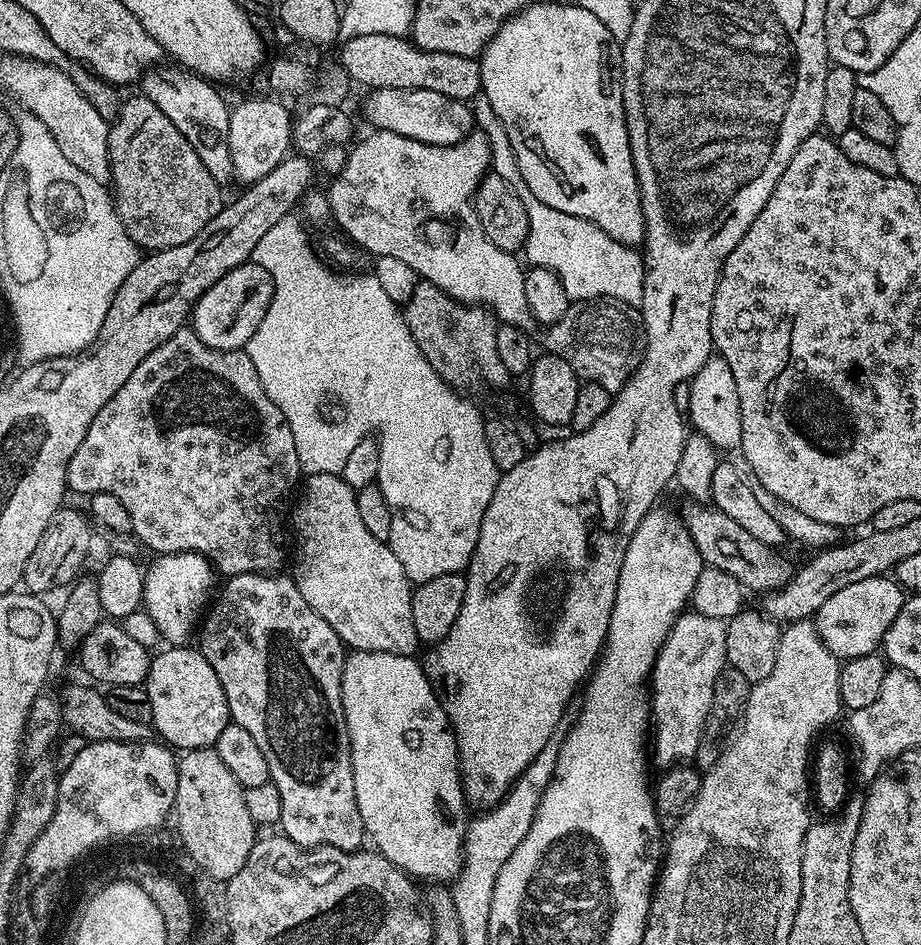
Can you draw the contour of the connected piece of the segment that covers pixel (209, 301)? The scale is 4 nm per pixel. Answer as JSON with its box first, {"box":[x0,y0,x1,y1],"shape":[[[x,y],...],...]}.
{"box":[190,264,274,352],"shape":[[[243,264],[222,274],[222,278],[218,278],[202,298],[198,298],[192,308],[190,327],[202,342],[206,342],[206,346],[223,352],[239,352],[247,349],[250,338],[254,338],[254,330],[262,326],[270,298],[274,298],[274,282],[270,274],[257,264]]]}

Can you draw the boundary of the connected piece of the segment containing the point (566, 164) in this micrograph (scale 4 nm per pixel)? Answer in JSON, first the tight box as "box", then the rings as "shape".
{"box":[480,2,646,248],"shape":[[[533,2],[528,8],[523,8],[518,15],[510,17],[507,22],[490,38],[490,42],[480,53],[480,87],[490,98],[490,106],[494,106],[494,114],[502,122],[506,134],[510,138],[510,146],[514,150],[514,158],[526,186],[530,186],[530,194],[538,198],[538,202],[546,202],[546,206],[554,206],[554,210],[562,210],[562,214],[570,214],[574,218],[586,218],[594,226],[598,226],[610,238],[622,242],[628,248],[643,245],[646,234],[646,218],[642,214],[642,198],[638,190],[638,178],[634,170],[634,158],[630,150],[630,138],[624,113],[624,82],[622,79],[622,48],[612,39],[610,30],[590,14],[590,10],[582,10],[579,3],[572,4],[540,4]]]}

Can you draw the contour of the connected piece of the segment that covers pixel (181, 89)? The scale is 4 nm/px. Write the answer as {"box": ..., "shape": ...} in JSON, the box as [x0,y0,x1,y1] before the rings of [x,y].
{"box":[142,66,233,185],"shape":[[[157,66],[144,73],[142,77],[142,95],[150,98],[178,130],[182,130],[182,138],[198,150],[198,158],[214,174],[214,178],[221,184],[227,185],[227,180],[233,179],[232,163],[230,162],[230,142],[228,141],[228,114],[230,104],[220,97],[220,92],[215,83],[179,67],[164,68]]]}

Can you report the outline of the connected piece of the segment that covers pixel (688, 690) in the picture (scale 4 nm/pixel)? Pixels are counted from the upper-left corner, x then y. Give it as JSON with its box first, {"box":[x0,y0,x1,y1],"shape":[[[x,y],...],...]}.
{"box":[650,610,728,770],"shape":[[[685,610],[674,622],[670,634],[664,639],[664,645],[656,654],[650,677],[650,716],[654,721],[654,735],[650,740],[650,756],[651,759],[653,756],[661,764],[661,769],[665,770],[674,764],[691,761],[705,739],[704,723],[709,723],[712,715],[714,682],[718,682],[718,674],[726,667],[727,629],[728,625],[725,621],[706,617],[693,610]]]}

